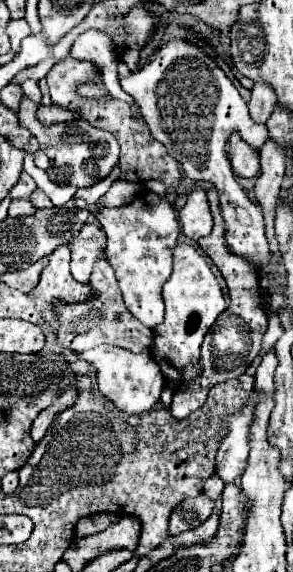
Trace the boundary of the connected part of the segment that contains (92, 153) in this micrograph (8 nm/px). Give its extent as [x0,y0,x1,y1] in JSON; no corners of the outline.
[18,97,118,187]

